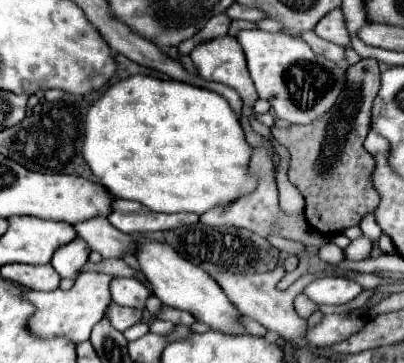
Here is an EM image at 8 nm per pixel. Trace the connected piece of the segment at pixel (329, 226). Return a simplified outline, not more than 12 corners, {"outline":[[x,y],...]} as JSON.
{"outline":[[378,62],[348,68],[324,118],[272,138],[312,230],[330,236],[376,210],[362,146]]}

